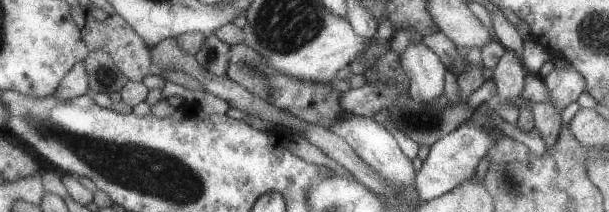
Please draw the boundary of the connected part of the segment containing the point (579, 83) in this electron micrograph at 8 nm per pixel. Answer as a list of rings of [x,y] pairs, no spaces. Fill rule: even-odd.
[[[571,64],[567,68],[554,68],[545,76],[544,83],[550,94],[547,103],[551,103],[560,113],[566,110],[566,106],[577,101],[586,90],[585,79]]]

